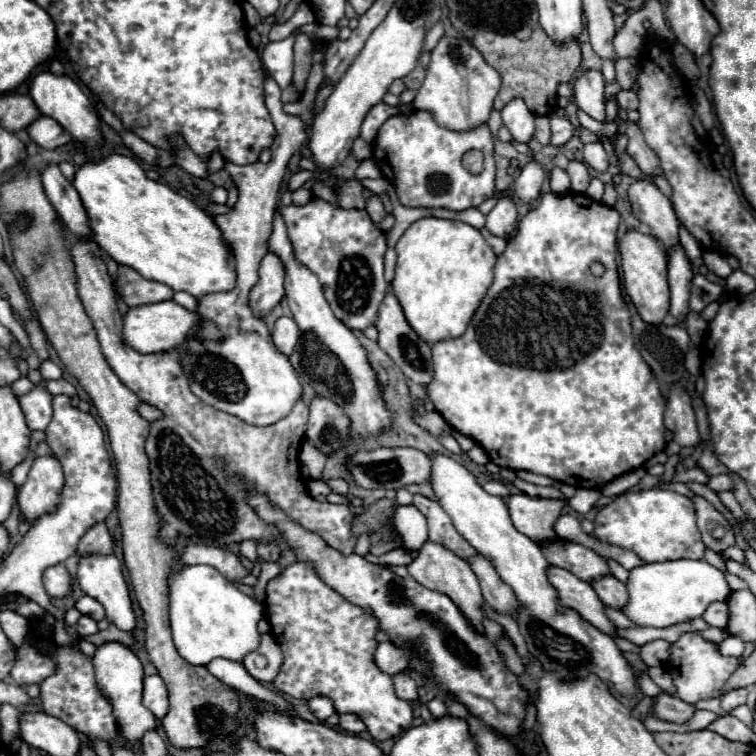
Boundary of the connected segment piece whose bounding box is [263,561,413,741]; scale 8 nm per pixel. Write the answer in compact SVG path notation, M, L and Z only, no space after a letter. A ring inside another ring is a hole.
M295 561L289 567L285 567L275 579L271 579L267 583L267 597L263 607L265 607L265 617L271 625L271 635L279 643L283 653L283 665L279 667L279 673L273 679L275 689L295 699L311 699L315 695L329 697L339 715L343 713L357 715L365 723L367 731L375 741L397 737L411 725L413 721L411 705L395 695L393 677L383 673L373 659L377 649L375 633L379 631L377 617L367 609L349 603L343 595L331 589L317 575L315 567L309 561Z

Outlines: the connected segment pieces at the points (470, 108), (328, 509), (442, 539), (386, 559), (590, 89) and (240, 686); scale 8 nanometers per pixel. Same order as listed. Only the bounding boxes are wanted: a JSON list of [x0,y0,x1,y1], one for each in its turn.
[[361,37,501,143],[71,239,357,555],[413,495,479,561],[367,548,412,566],[573,71,605,121],[205,659,291,711]]

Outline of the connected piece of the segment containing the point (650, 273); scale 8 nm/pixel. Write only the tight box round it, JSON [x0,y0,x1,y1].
[619,231,669,323]

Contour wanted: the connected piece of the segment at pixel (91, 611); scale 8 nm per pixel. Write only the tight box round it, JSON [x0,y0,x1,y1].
[75,595,105,621]

